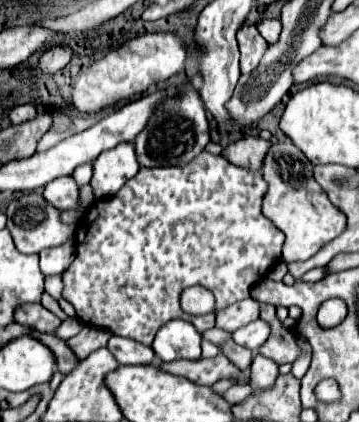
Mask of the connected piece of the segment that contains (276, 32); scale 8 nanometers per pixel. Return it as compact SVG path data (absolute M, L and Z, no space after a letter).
M266 18L258 24L258 30L268 40L268 44L276 44L276 40L280 38L280 32L282 32L282 24L280 24L280 20Z

